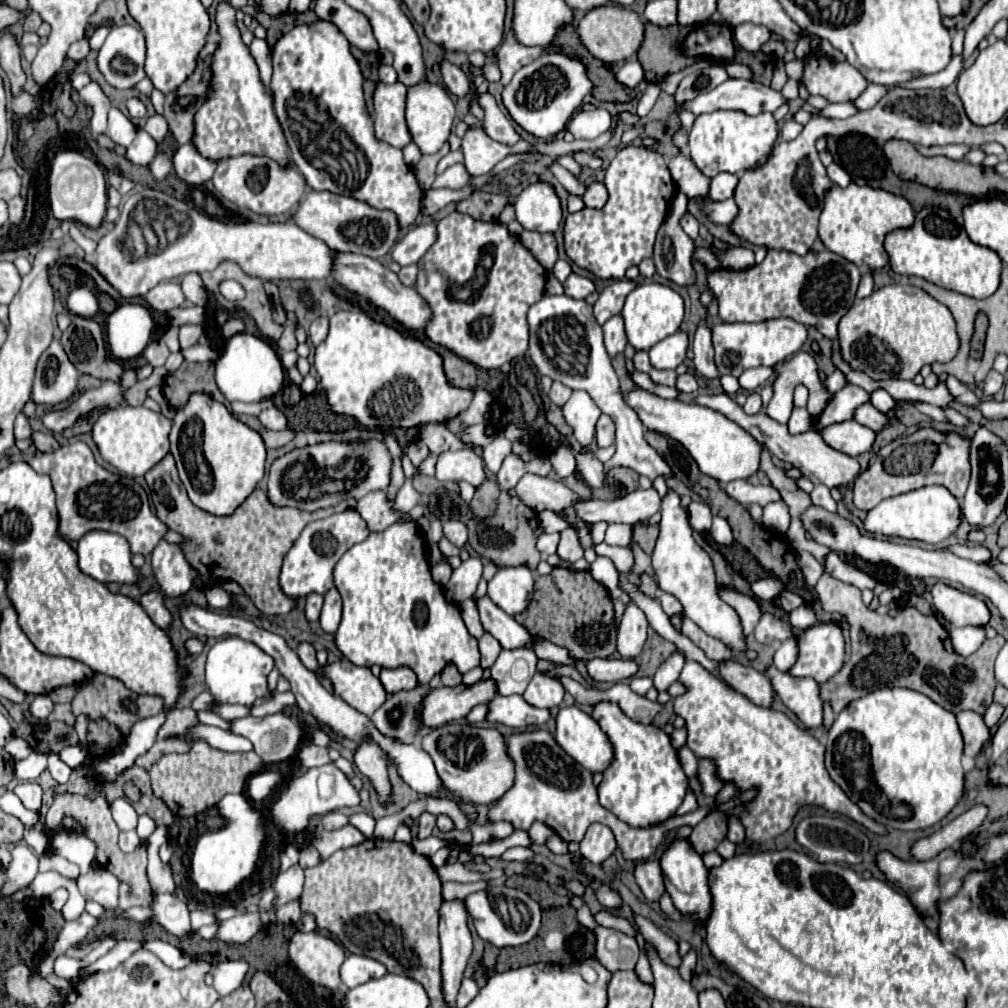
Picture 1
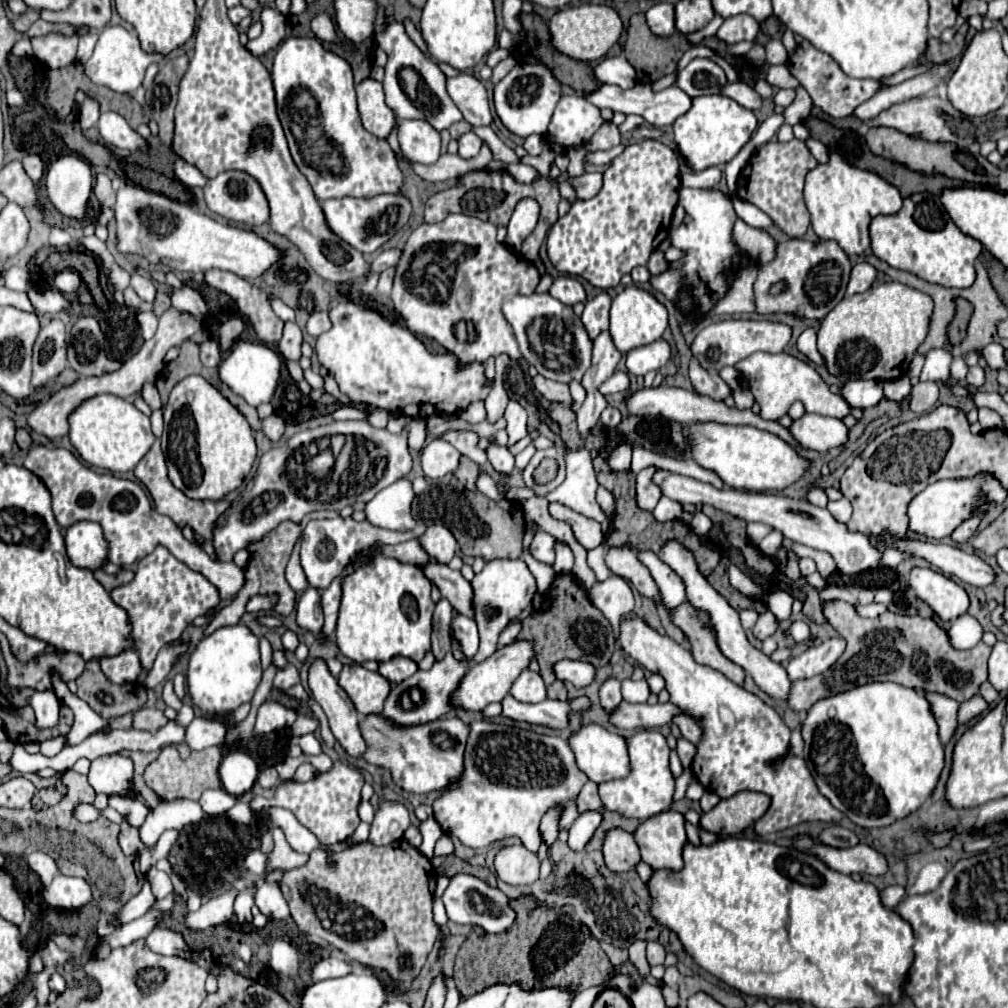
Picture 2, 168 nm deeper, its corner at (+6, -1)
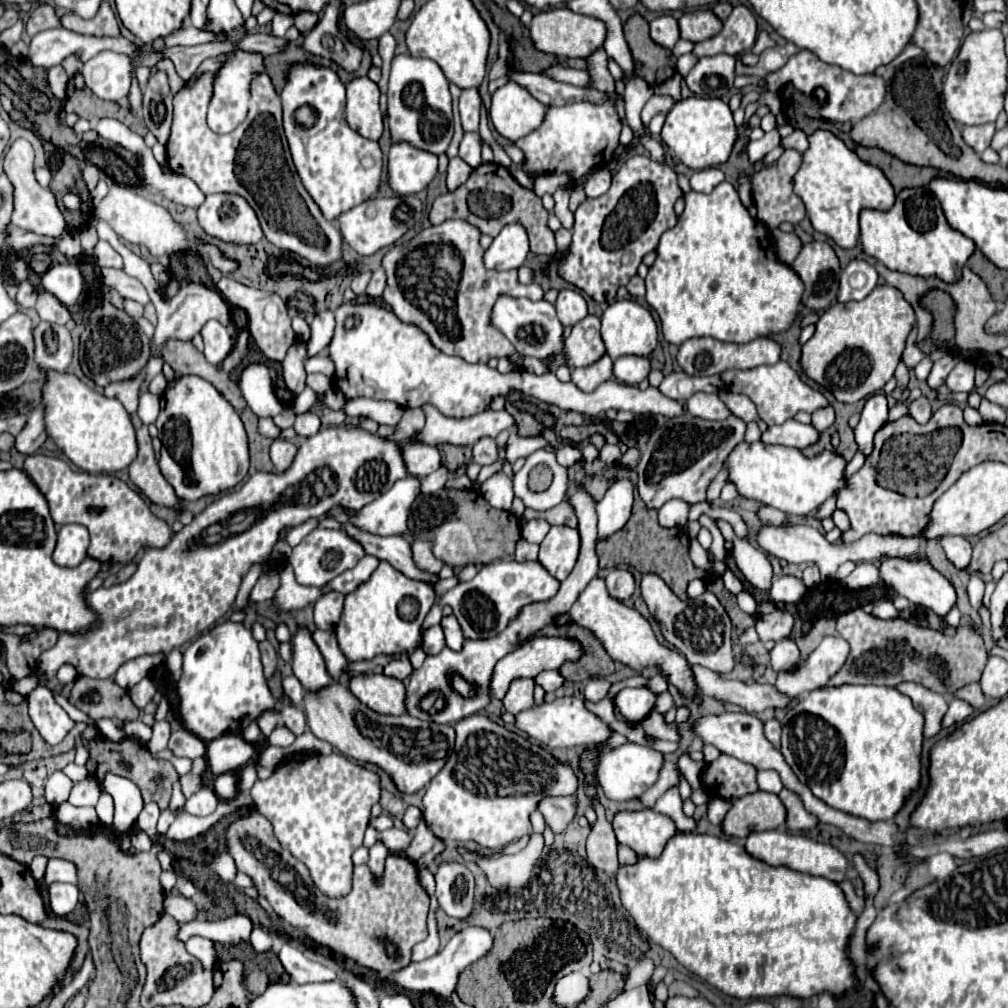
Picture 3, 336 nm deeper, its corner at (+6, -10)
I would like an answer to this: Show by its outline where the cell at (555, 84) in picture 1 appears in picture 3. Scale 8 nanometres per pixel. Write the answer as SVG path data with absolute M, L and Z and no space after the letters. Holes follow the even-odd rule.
M507 83L493 93L489 117L499 135L517 141L541 125L545 109L547 107L533 99L525 87Z

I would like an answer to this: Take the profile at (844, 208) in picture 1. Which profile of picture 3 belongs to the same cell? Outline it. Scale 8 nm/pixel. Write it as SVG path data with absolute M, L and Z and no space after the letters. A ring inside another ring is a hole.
M817 129L815 133L809 135L809 151L801 153L801 167L797 175L793 175L793 189L805 203L805 209L813 227L829 235L843 249L851 249L859 241L859 211L861 209L869 207L869 209L887 211L895 203L895 191L889 179L883 175L883 171L875 165L861 161L839 137L835 137L831 131L825 131L825 129Z

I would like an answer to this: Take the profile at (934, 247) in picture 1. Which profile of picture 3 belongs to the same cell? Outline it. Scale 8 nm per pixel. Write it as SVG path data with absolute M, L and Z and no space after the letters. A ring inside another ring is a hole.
M913 187L897 193L897 201L889 211L865 209L859 215L863 251L879 259L887 269L909 275L937 275L951 283L961 277L961 269L975 251L975 243L955 231L941 209L939 199L929 187Z

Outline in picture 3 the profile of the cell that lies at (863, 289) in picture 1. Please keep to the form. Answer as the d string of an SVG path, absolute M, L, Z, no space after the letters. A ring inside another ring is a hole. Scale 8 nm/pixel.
M853 259L841 273L839 303L865 299L877 285L877 271L863 259Z

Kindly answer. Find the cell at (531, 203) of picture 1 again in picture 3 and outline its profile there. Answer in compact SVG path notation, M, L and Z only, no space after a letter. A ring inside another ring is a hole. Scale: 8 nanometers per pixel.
M511 223L501 229L493 243L485 249L483 263L489 269L519 269L529 253L529 241L523 225Z

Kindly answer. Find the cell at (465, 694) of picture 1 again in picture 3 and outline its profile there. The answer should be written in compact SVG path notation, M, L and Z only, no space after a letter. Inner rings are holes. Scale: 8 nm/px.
M533 637L531 641L523 643L517 651L505 655L493 671L493 679L491 679L491 695L497 699L503 699L509 683L517 677L535 677L537 673L545 671L545 669L559 669L565 661L577 661L581 659L583 651L581 651L581 643L577 643L577 639L565 639L565 637Z

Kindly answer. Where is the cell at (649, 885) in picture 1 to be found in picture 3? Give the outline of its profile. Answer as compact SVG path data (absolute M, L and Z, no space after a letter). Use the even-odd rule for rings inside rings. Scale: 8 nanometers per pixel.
M599 817L597 823L591 827L591 833L587 837L587 857L595 869L601 869L609 875L613 875L619 867L617 839L611 823L603 817Z

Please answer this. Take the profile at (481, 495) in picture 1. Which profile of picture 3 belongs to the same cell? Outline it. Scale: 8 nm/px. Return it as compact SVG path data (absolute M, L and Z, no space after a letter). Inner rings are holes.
M441 443L441 447L437 447L441 451L441 457L445 461L445 465L449 467L449 471L453 473L461 463L469 463L471 461L471 449L469 447L453 447L449 443Z

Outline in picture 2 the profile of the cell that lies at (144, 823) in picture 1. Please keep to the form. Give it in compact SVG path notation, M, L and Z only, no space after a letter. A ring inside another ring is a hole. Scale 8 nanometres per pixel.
M111 796L109 798L109 806L111 806L111 800L119 800L115 804L115 808L117 808L117 812L121 816L125 816L125 820L129 820L129 826L139 828L143 824L143 820L147 818L147 814L149 814L149 808L143 802L139 802L137 798L133 798L133 796L125 796L125 798Z

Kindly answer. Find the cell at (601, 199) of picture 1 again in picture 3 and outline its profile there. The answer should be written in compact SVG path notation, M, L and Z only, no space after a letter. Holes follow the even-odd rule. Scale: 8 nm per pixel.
M607 167L597 169L591 173L591 177L585 183L587 197L601 197L611 187L611 171Z

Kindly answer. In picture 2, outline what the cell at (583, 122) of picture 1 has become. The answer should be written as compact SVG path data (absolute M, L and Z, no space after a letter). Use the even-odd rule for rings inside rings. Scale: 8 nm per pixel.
M563 96L555 108L555 114L549 124L549 140L561 144L561 146L583 146L589 142L589 138L599 130L603 124L603 118L599 114L599 108L587 102L583 96Z

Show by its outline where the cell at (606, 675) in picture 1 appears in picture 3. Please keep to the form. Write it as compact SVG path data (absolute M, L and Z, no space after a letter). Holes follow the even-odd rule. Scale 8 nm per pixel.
M541 671L537 677L535 677L535 683L541 685L545 691L555 691L563 685L563 677L559 671Z

